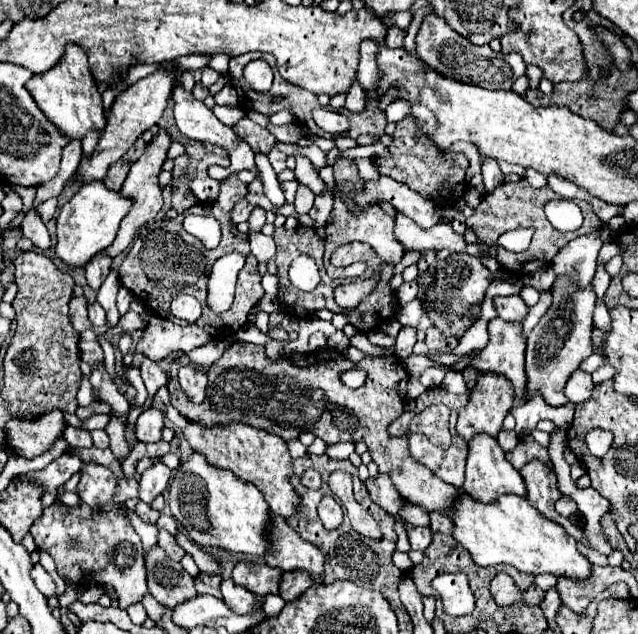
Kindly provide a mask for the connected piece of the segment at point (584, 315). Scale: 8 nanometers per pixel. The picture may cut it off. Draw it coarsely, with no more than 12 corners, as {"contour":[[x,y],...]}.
{"contour":[[555,280],[525,350],[527,400],[567,404],[593,354],[595,294]]}

